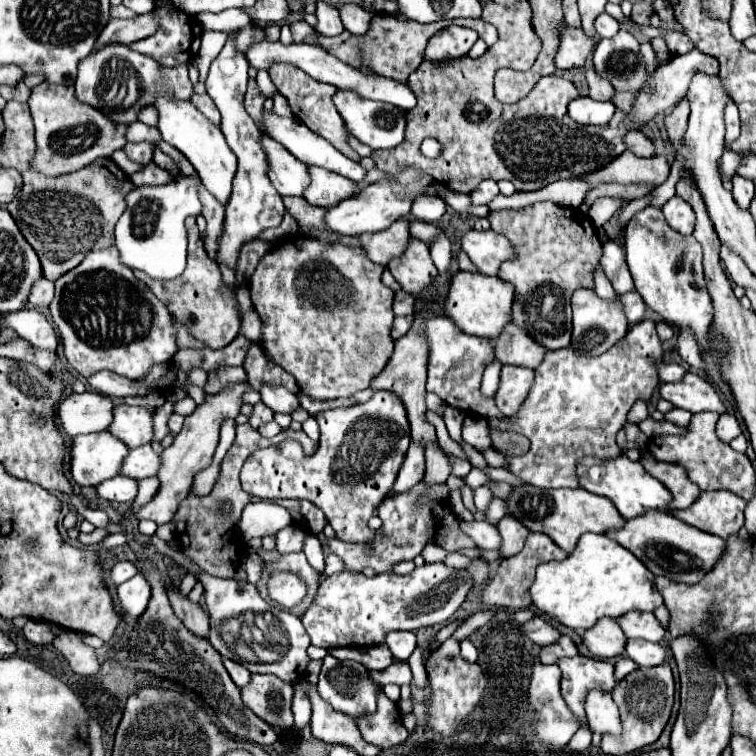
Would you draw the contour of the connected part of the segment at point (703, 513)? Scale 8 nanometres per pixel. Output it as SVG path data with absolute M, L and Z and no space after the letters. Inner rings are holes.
M702 492L700 498L686 510L674 510L682 522L692 524L708 534L728 538L738 534L744 526L744 508L746 500L734 496L734 492Z

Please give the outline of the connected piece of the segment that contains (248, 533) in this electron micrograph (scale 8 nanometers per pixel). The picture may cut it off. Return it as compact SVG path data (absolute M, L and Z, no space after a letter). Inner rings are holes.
M262 500L262 502L250 502L240 520L240 534L242 540L252 540L252 538L264 538L264 536L274 536L282 528L292 524L292 516L286 508L280 504Z

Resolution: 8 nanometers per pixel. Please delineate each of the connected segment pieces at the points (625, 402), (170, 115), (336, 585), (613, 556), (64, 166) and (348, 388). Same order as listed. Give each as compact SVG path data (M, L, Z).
M642 320L634 324L628 334L614 344L602 356L578 356L572 348L552 350L546 354L546 360L536 368L534 386L522 404L520 412L510 420L488 420L492 428L498 430L516 430L530 438L532 446L524 456L510 456L510 472L522 478L526 484L538 488L578 488L576 466L586 456L598 456L600 460L614 460L620 456L620 448L616 444L616 434L626 422L626 414L636 400L648 402L652 394L658 390L660 376L656 364L662 360L664 348L656 334L654 320Z
M158 96L154 106L160 114L158 130L162 132L162 138L168 144L176 146L190 160L190 164L200 174L206 190L210 190L212 196L218 196L220 204L226 206L230 200L230 188L232 188L232 180L236 172L236 156L234 152L230 152L220 128L210 124L210 120L206 120L206 116L202 116L202 112L198 112L198 108L190 104L190 100L176 102L168 96Z
M442 562L424 564L408 576L386 572L366 578L360 572L340 572L326 576L316 592L308 612L302 616L304 628L314 646L378 646L384 644L386 632L420 630L444 624L466 600L472 578L466 570L446 568Z
M584 534L576 550L562 562L544 562L530 588L534 606L574 630L588 630L600 618L620 618L630 610L654 612L664 604L654 588L654 574L624 546L604 534Z
M42 82L32 90L28 106L36 128L36 154L30 160L30 168L46 176L62 176L82 170L98 158L110 158L126 144L126 128L116 126L100 110L78 102L74 86L54 86Z
M294 236L294 240L284 242L282 246L270 250L266 256L262 256L262 260L258 262L256 272L250 278L250 296L252 296L252 304L256 308L256 312L262 318L262 336L258 340L258 344L262 344L262 352L266 352L266 358L274 364L278 364L280 368L284 368L286 372L290 372L296 378L296 384L300 386L300 392L310 396L312 400L334 400L334 398L350 398L360 390L366 390L370 386L370 380L374 380L374 376L384 368L386 360L390 360L390 352L394 352L394 340L390 336L392 332L392 322L394 322L394 312L392 312L392 298L394 292L382 284L380 276L382 276L384 266L374 264L366 252L362 252L362 248L348 248L344 244L322 244L318 240L306 238L306 236Z

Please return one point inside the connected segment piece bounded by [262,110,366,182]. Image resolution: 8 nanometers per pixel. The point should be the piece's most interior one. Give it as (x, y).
(312, 149)

